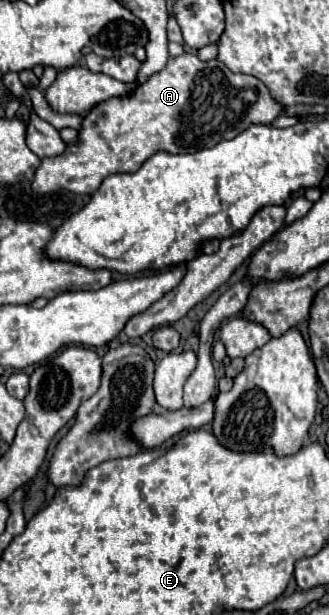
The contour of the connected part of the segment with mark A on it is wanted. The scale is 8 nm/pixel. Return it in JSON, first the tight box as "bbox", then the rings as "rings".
{"bbox":[33,53,285,195],"rings":[[[183,53],[179,57],[171,57],[165,69],[143,83],[135,95],[113,97],[93,107],[91,113],[83,119],[83,129],[79,131],[81,143],[69,145],[67,151],[59,157],[43,159],[33,179],[33,191],[49,193],[67,189],[79,195],[91,195],[107,175],[137,171],[157,151],[193,153],[205,147],[213,147],[223,139],[237,137],[251,123],[273,123],[279,115],[283,115],[283,111],[285,107],[277,103],[277,99],[271,99],[269,89],[265,83],[261,83],[261,79],[253,75],[233,73],[219,59],[201,61],[195,53]]]}

